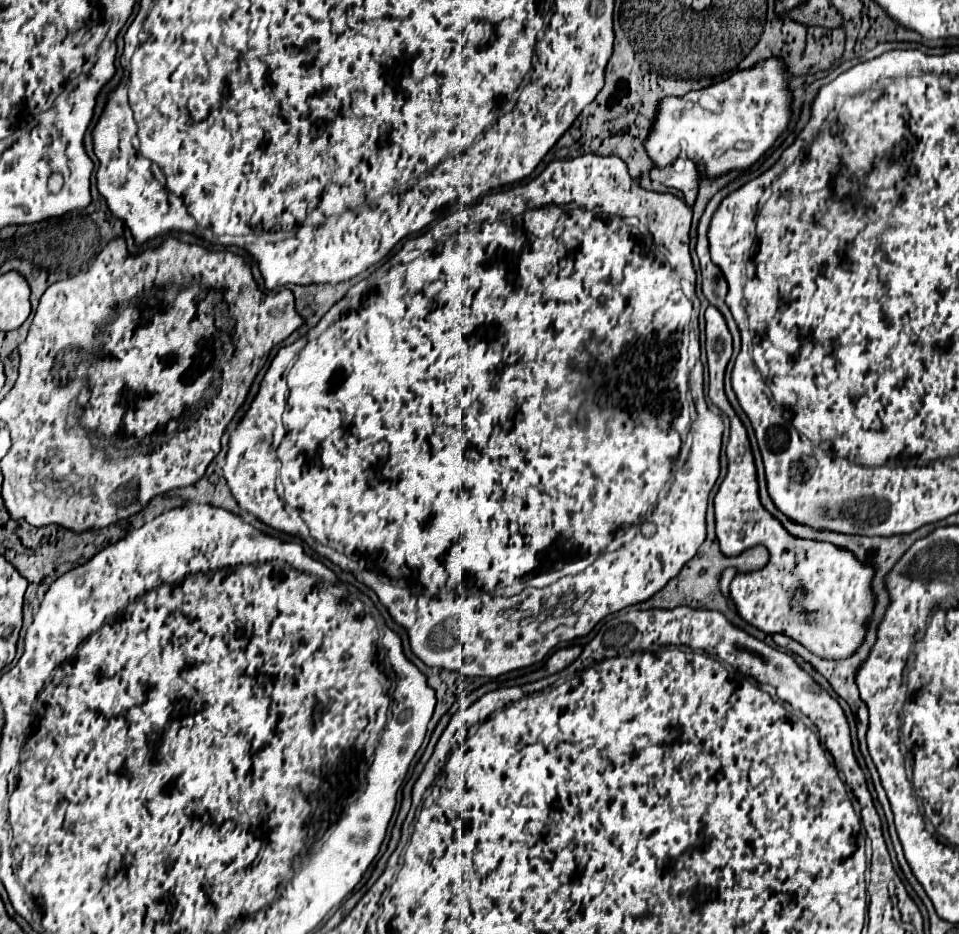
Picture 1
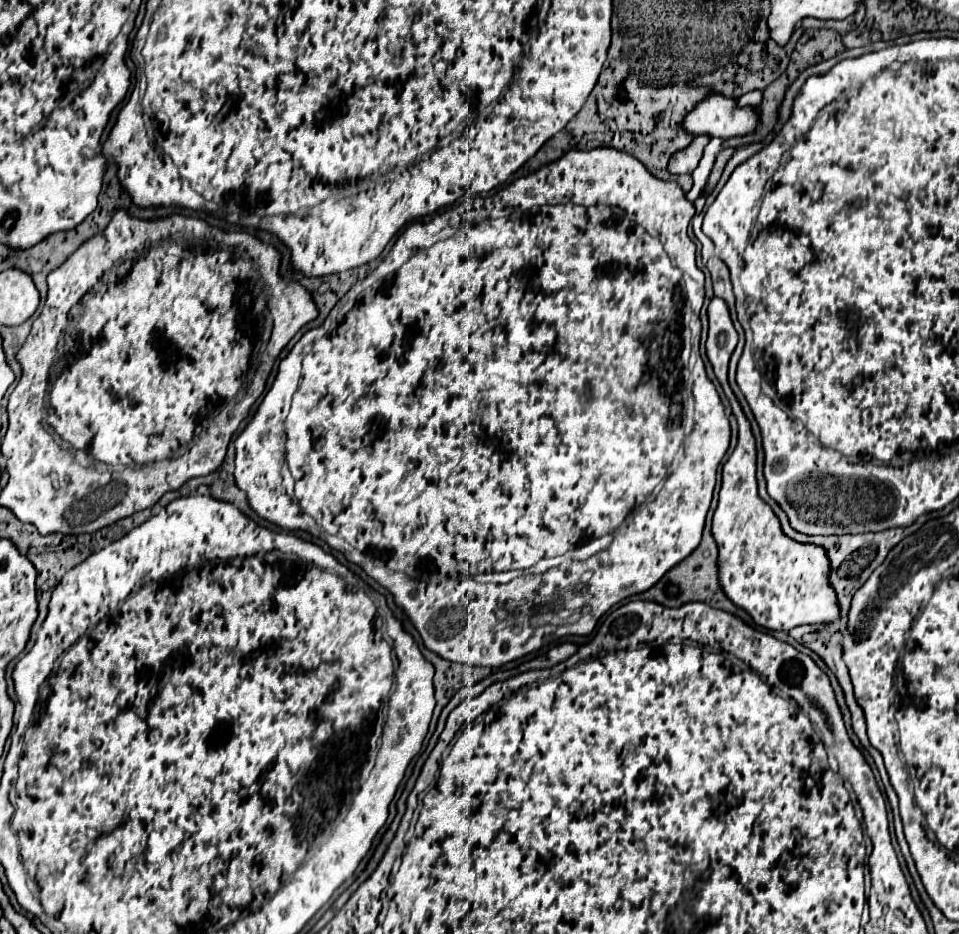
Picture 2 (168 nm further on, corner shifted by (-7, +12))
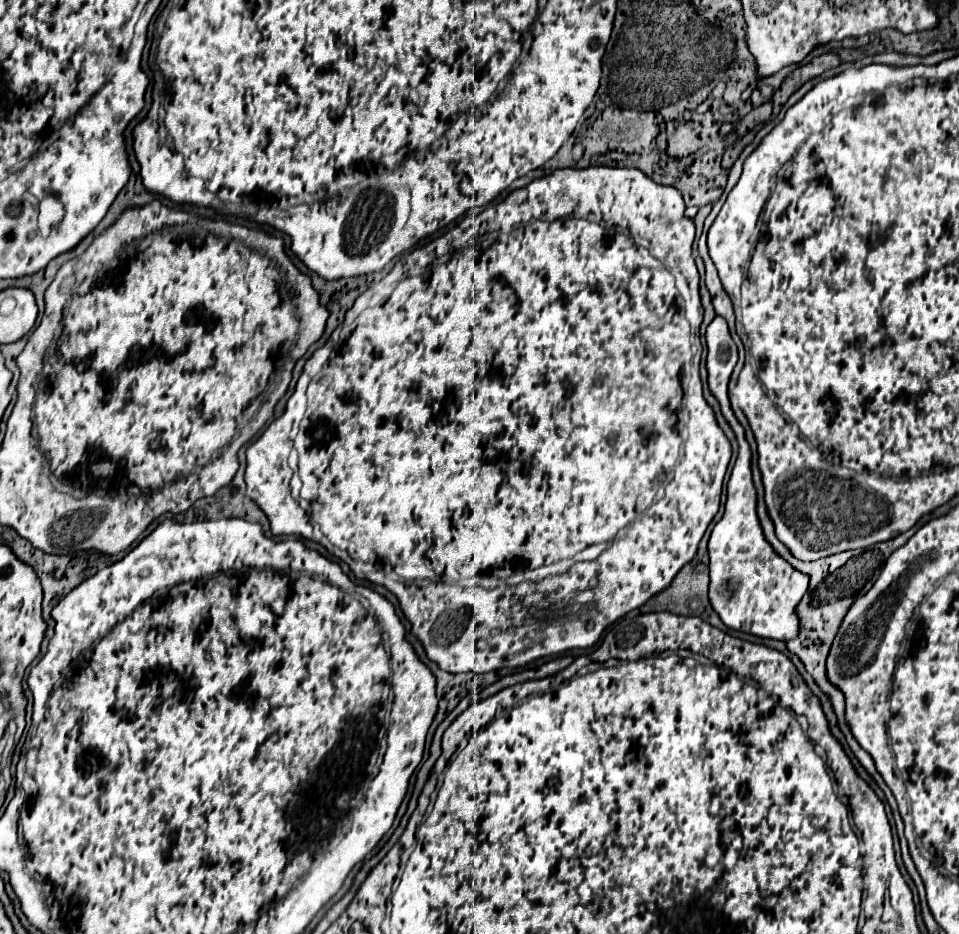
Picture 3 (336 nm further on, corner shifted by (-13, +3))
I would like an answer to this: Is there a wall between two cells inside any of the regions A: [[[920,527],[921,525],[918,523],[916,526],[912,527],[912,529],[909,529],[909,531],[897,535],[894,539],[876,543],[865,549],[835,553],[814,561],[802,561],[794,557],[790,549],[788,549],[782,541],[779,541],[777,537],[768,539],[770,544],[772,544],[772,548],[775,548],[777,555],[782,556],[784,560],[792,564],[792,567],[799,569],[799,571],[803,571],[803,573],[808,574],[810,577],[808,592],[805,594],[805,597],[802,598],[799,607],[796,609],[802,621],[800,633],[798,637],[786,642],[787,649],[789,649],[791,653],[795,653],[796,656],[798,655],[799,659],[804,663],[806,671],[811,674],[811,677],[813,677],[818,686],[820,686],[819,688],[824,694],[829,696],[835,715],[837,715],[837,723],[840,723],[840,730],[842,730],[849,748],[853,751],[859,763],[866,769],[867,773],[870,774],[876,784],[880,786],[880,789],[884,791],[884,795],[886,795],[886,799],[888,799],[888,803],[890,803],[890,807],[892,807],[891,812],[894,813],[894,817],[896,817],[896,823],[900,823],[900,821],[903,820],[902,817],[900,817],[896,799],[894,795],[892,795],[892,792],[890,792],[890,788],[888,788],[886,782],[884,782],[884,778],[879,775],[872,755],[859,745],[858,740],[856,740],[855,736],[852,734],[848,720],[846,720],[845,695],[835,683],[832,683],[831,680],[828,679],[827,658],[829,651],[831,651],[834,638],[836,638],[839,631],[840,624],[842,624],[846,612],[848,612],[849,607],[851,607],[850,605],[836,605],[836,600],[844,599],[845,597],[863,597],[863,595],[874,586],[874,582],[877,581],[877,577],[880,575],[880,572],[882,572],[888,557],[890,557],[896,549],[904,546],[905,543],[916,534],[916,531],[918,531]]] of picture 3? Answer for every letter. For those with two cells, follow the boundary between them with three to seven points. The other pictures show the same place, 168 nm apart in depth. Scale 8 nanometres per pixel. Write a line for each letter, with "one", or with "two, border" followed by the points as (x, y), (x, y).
A: one

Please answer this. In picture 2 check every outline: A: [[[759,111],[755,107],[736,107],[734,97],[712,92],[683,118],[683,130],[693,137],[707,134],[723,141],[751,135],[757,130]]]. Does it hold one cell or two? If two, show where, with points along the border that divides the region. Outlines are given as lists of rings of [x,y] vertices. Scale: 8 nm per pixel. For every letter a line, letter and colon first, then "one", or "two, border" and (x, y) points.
A: one

